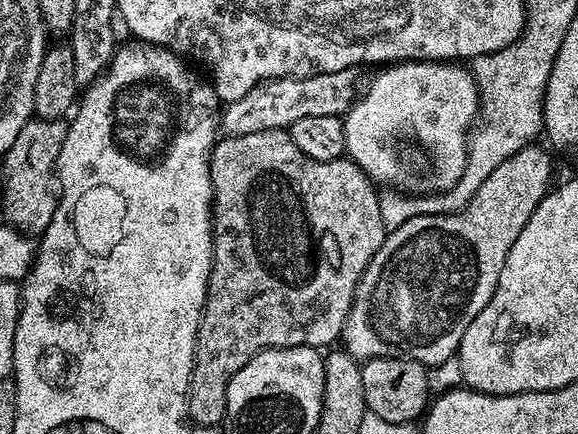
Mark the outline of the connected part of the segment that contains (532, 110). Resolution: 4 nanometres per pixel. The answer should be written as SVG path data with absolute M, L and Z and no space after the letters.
M520 36L515 44L497 53L483 54L471 61L473 78L485 96L492 96L494 106L484 130L472 138L472 170L478 176L494 171L516 151L533 143L544 125L544 98L549 74L555 58L526 60L526 39Z

